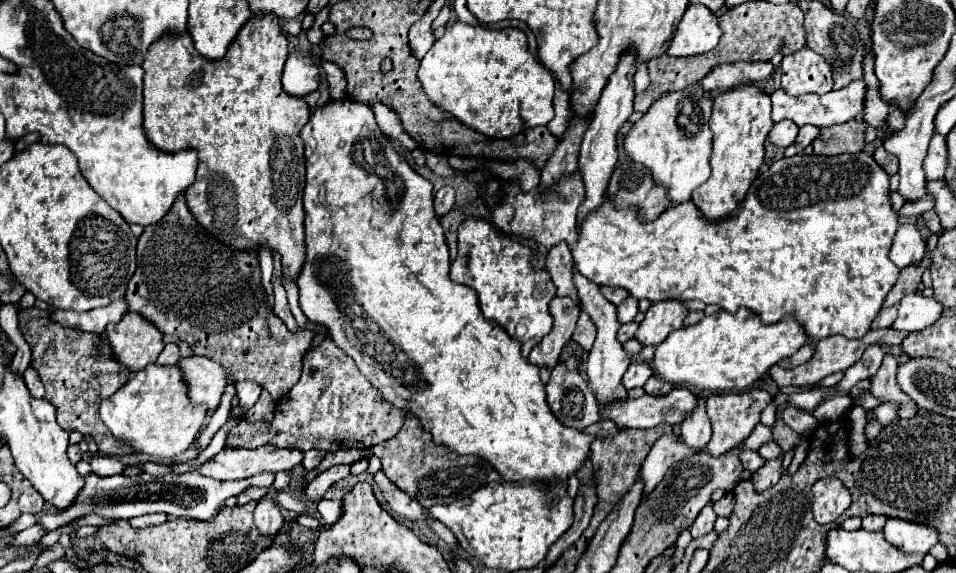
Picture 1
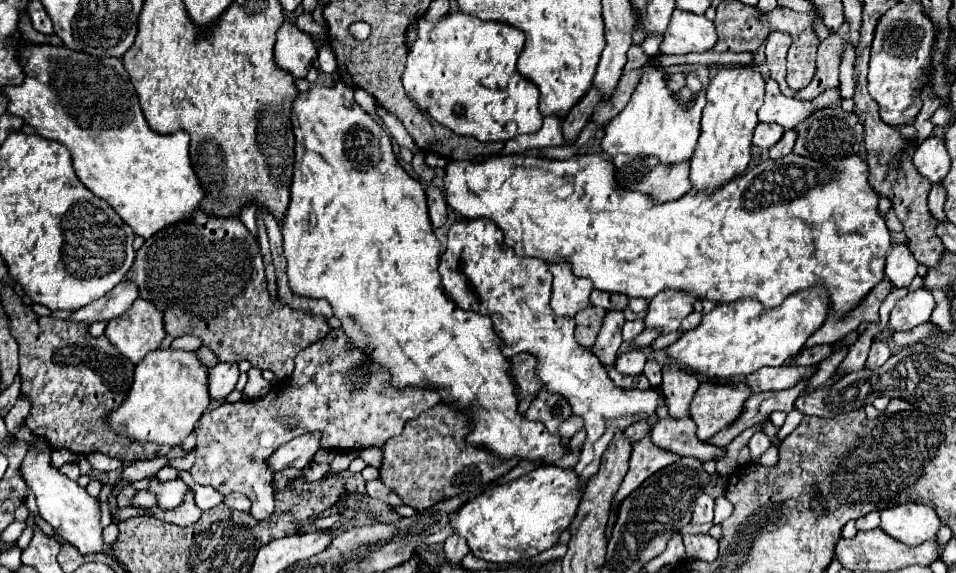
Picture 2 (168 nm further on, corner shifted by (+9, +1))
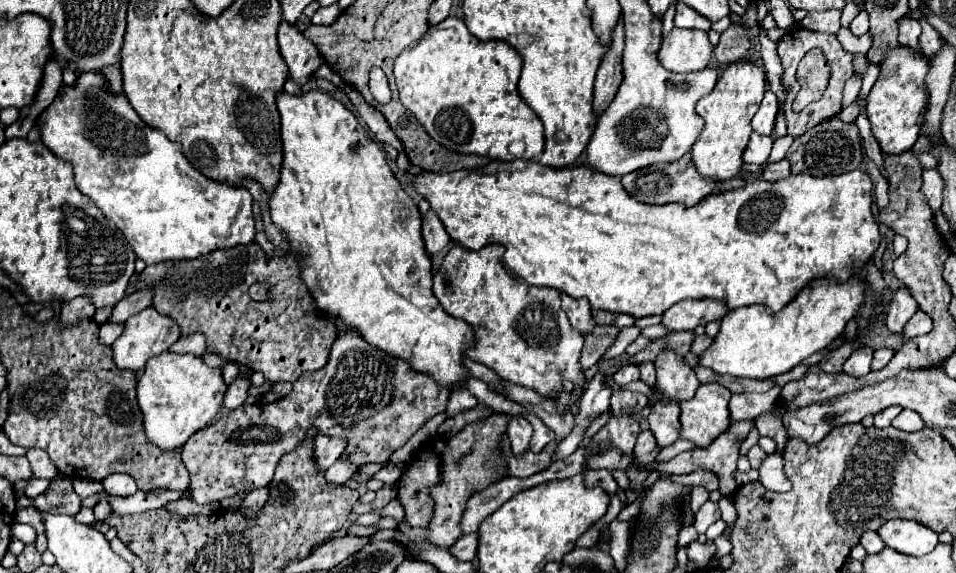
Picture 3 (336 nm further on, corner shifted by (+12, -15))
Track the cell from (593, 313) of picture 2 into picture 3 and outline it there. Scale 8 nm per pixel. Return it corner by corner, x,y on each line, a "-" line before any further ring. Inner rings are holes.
597,326
591,334
585,336
585,346
581,352
581,366
591,368
597,364
597,360
607,352
607,348
615,342
619,334
619,328
615,326

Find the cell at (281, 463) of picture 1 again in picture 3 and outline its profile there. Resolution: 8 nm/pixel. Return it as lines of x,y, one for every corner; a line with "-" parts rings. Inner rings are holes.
319,434
315,438
315,462
317,462
317,468
327,470
335,460
341,458
345,448
347,448
347,440

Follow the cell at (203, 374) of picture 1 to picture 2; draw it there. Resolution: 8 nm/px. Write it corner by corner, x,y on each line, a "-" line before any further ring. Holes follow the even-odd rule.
218,362
214,368
210,368
210,378
208,378
210,398
212,400
226,398
234,390
234,386
238,382
238,376
240,376
238,364

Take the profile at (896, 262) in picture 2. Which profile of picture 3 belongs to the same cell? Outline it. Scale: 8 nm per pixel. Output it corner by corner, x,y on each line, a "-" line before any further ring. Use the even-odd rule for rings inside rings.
901,288
893,300
889,302
889,310
887,310
887,326
893,334
903,334
903,324
907,324
907,320
917,312
917,304
913,300
913,296
907,292
907,288

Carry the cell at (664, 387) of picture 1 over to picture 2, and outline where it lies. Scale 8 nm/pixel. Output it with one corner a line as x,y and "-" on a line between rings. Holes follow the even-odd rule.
648,360
646,366
644,366
644,376
650,380
650,386
652,388
660,386
662,384
662,368
660,368
660,364

